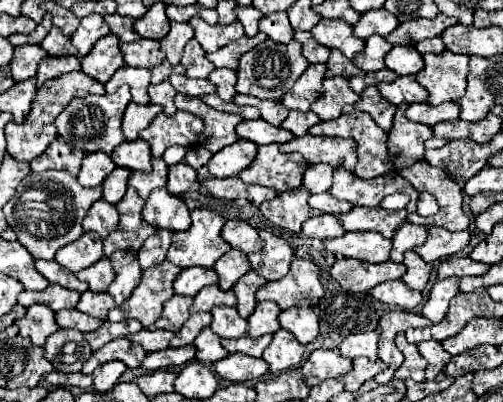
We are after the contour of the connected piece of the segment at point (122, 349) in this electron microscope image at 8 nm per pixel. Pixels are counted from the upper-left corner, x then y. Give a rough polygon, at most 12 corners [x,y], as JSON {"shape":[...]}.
{"shape":[[128,338],[112,340],[94,350],[84,374],[96,366],[120,360],[128,368],[138,368],[144,350]]}

